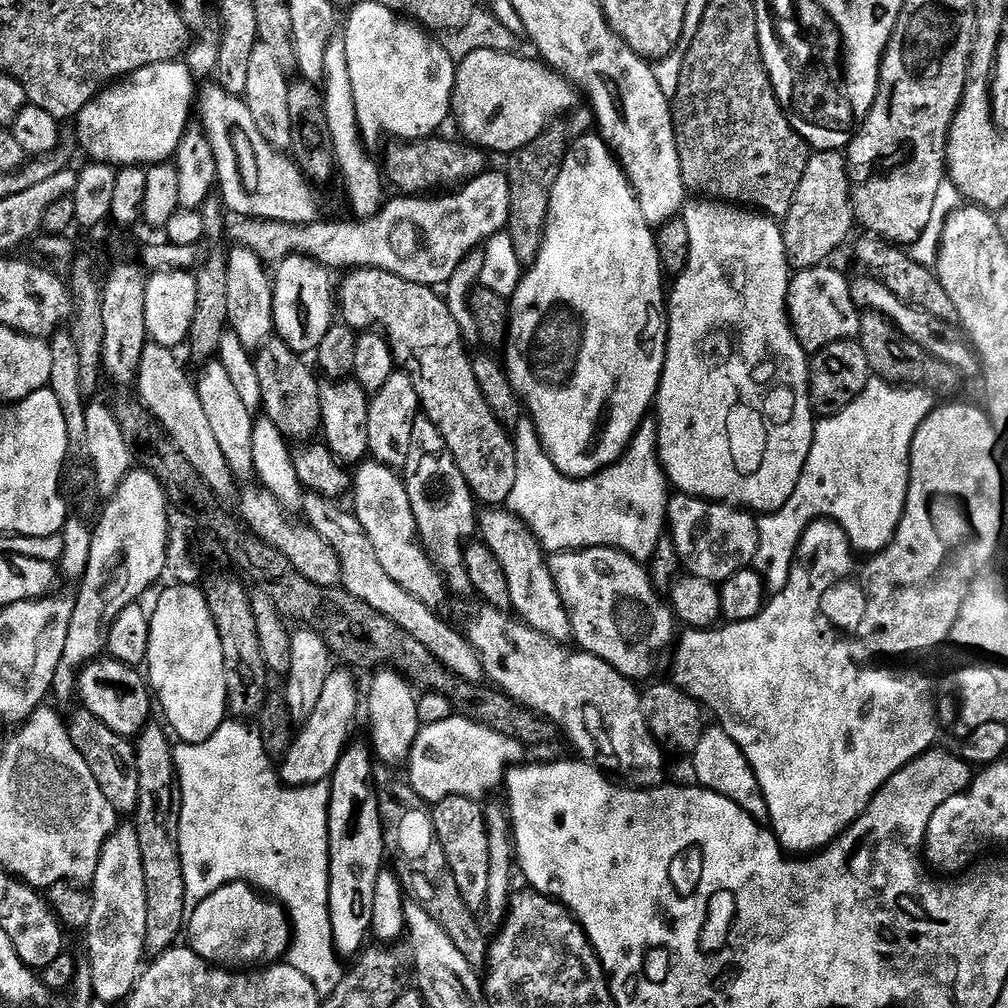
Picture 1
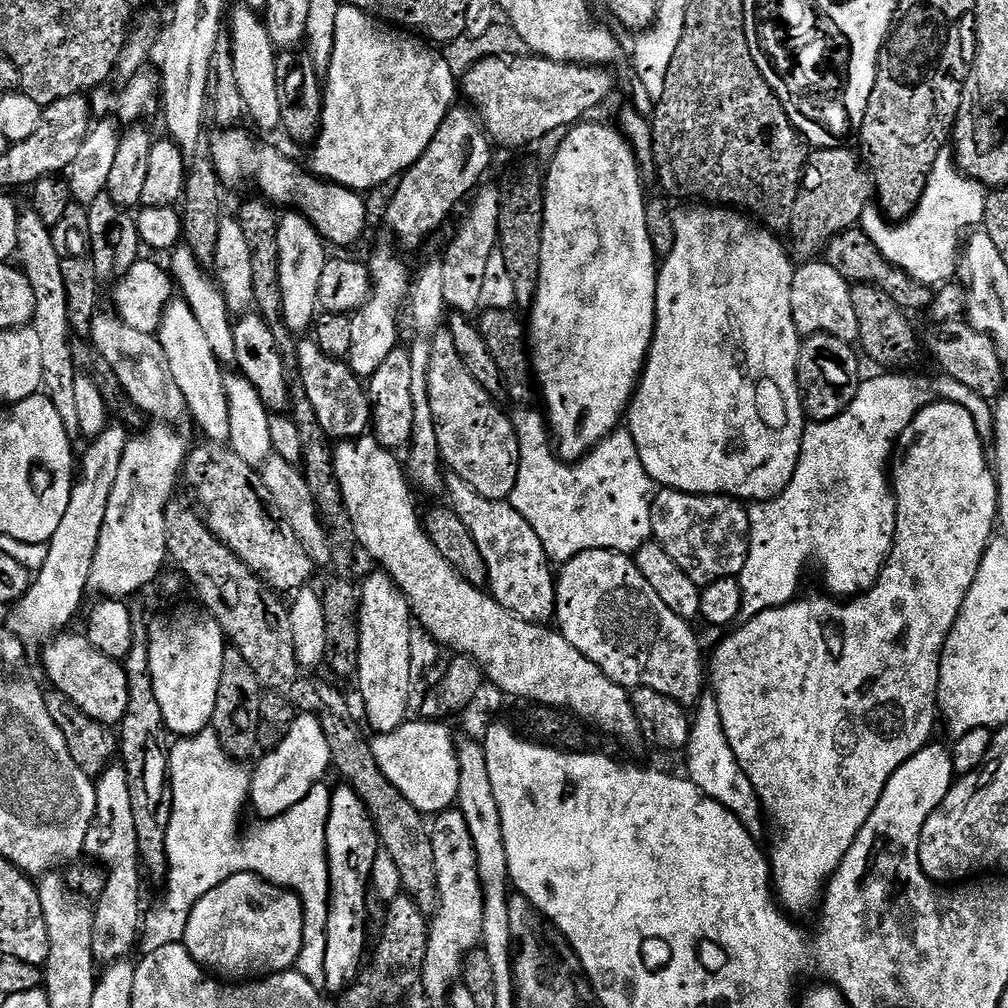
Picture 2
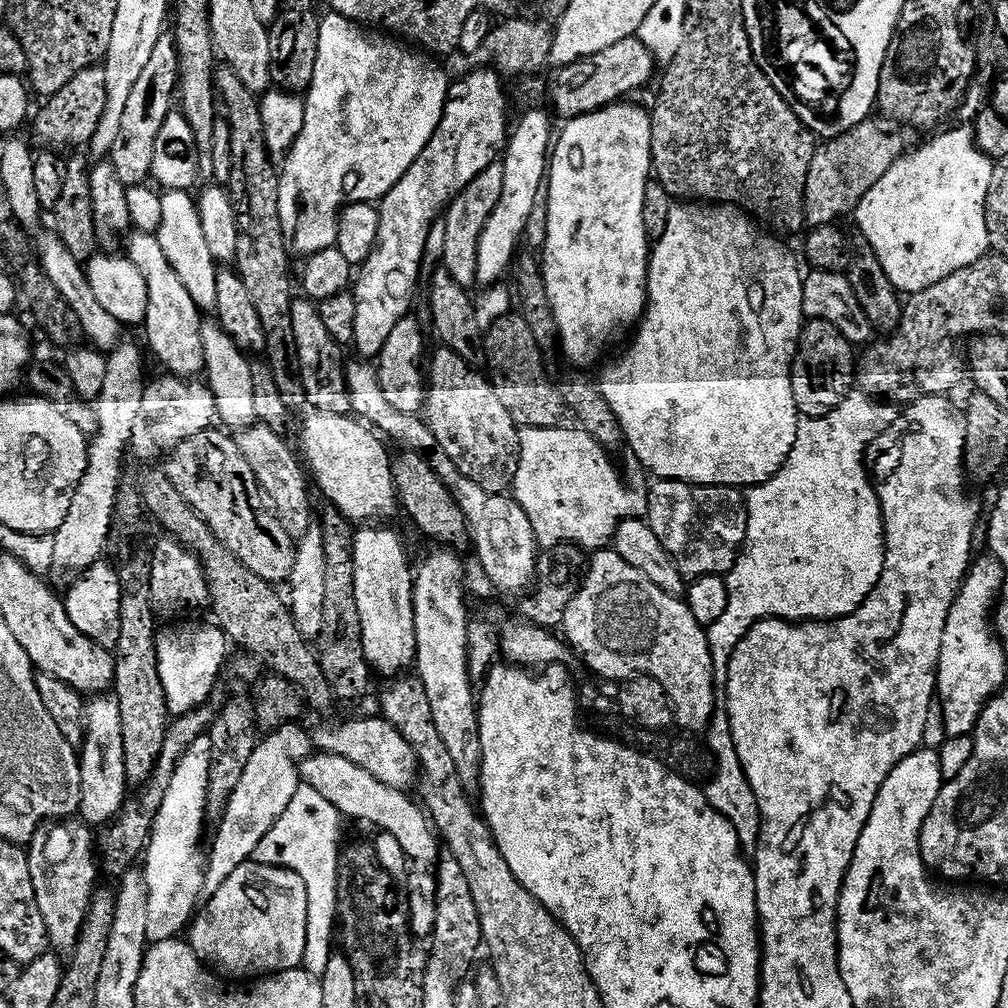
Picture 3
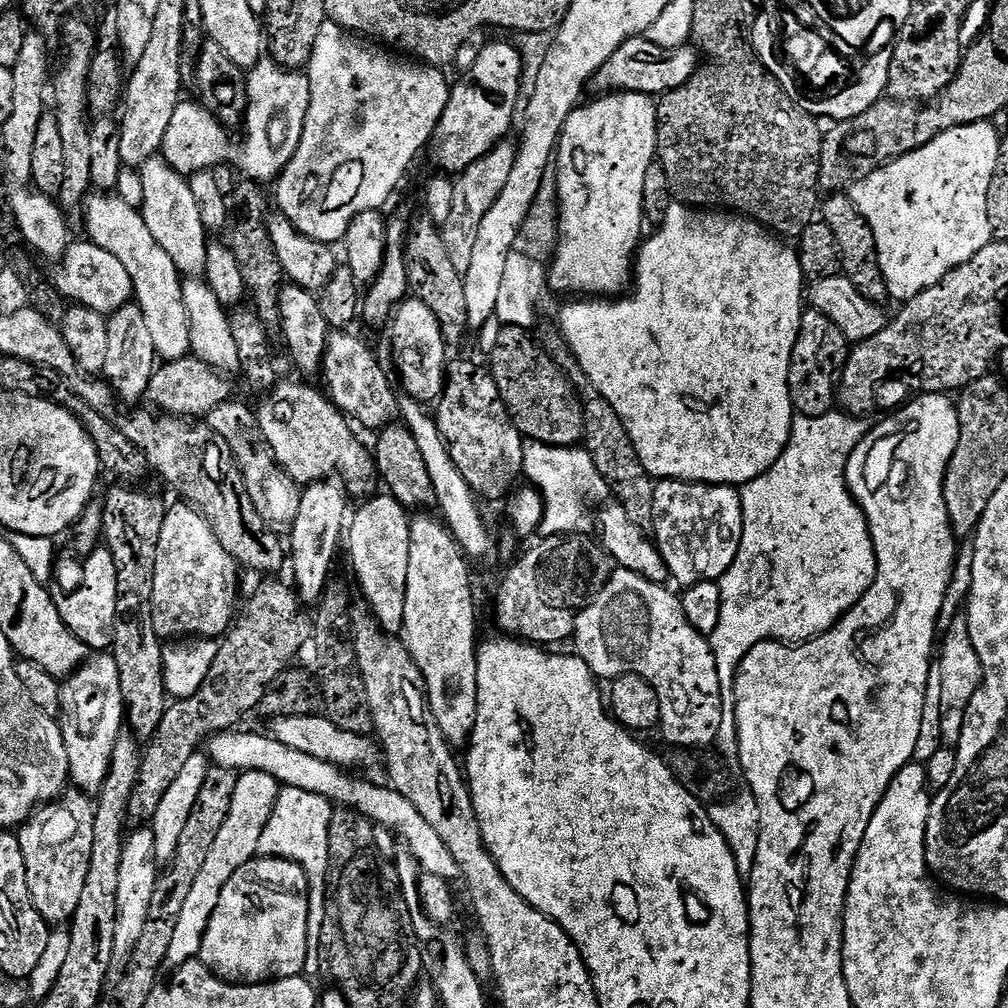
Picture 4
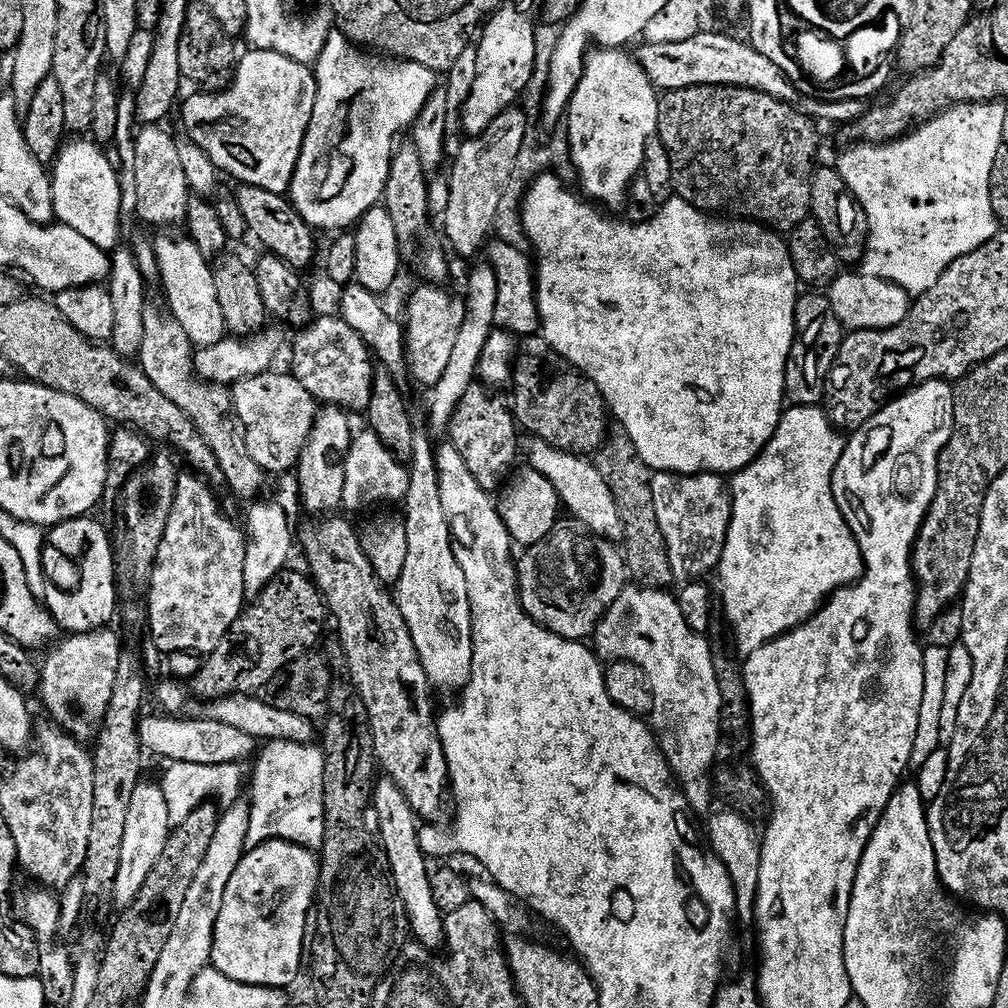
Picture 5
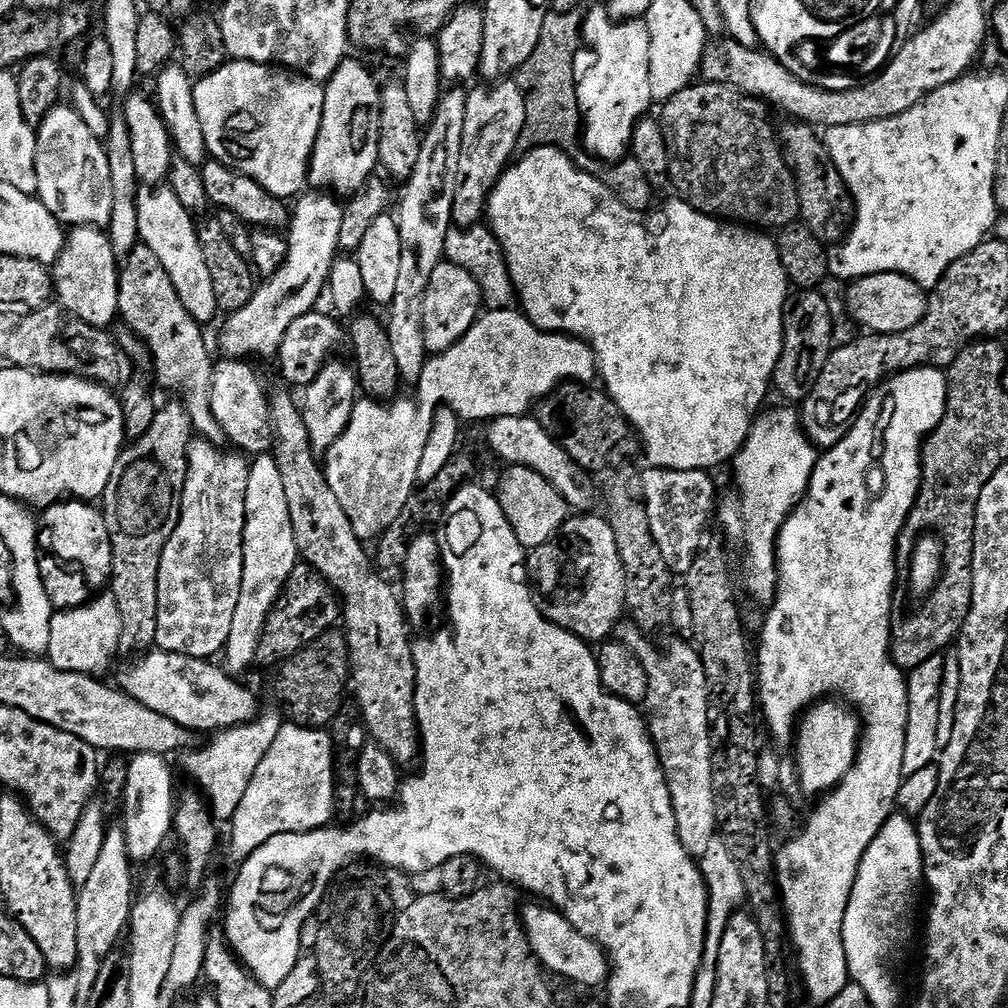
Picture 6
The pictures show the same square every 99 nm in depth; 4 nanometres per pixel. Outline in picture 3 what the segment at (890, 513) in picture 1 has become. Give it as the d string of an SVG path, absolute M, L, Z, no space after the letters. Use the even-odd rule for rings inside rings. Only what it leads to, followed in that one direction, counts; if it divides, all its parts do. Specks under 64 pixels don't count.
M860 390L853 391L830 414L826 414L817 420L801 419L796 437L794 438L794 450L786 458L786 462L764 484L755 484L747 489L746 503L748 506L748 525L746 526L746 538L744 547L740 549L740 555L736 557L736 564L726 573L728 582L728 601L726 602L726 614L714 622L714 626L707 628L708 645L712 655L714 666L714 678L716 679L717 693L724 694L728 691L728 663L734 654L734 650L746 638L746 634L756 623L761 620L787 620L789 622L831 622L840 620L843 616L853 616L855 612L866 602L866 598L880 585L882 570L884 569L884 511L880 508L880 498L874 484L868 481L868 472L864 469L864 455L868 447L879 438L883 432L892 428L892 423L898 420L898 412L891 403L881 402Z

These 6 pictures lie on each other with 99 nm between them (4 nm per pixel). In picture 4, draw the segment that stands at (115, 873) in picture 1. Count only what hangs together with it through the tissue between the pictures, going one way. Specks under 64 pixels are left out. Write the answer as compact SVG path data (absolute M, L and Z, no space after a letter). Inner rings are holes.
M111 654L93 655L63 681L60 710L66 758L70 758L68 775L71 783L85 794L99 793L110 770L114 746L126 724L122 682L118 682L118 662L114 662Z

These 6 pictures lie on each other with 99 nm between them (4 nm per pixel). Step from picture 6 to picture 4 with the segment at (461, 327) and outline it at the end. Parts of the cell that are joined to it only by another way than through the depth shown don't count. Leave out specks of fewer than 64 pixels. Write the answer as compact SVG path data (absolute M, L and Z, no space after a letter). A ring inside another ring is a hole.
M405 298L396 305L396 310L390 317L391 324L388 340L392 343L392 364L400 375L399 387L403 395L421 402L439 401L446 375L446 359L444 360L446 341L438 326L438 320L426 307L426 302Z

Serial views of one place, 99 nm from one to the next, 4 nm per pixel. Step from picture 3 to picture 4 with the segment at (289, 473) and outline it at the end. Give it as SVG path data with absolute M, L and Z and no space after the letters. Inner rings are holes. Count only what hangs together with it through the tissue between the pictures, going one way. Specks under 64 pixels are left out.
M235 402L219 404L208 413L206 422L215 432L222 434L222 438L230 446L236 464L244 475L246 490L250 494L250 502L254 502L254 510L262 514L271 532L281 538L287 537L298 518L298 502L302 488L281 464L277 464L276 457L269 452L268 445L258 435L255 411Z

